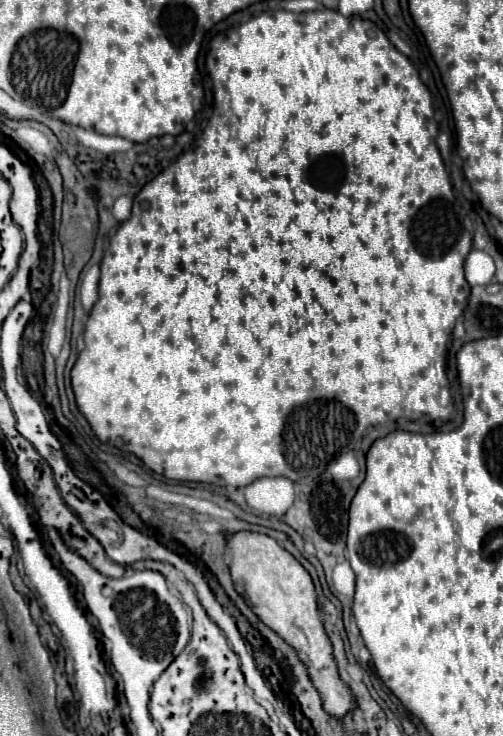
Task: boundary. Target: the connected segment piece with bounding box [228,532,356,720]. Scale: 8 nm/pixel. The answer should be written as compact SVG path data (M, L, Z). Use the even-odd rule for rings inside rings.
M238 532L228 538L228 552L230 556L234 556L230 562L230 572L236 590L244 596L252 612L296 650L322 698L324 710L332 718L342 720L348 712L356 708L356 698L338 676L332 642L324 630L316 590L306 568L274 538L256 532Z

